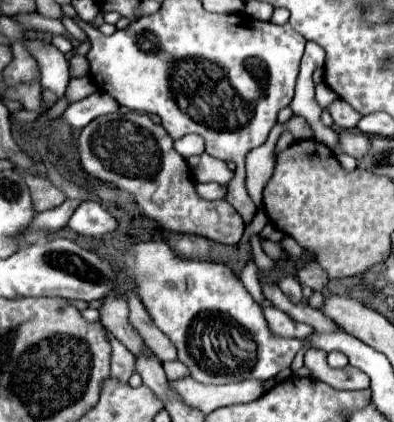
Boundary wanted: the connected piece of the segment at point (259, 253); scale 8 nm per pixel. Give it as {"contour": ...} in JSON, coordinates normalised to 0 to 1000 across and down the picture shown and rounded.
{"contour":[[[637,557],[632,566],[645,604],[645,621],[660,640],[690,640],[703,630],[662,590],[662,571],[657,571],[657,557]]]}

